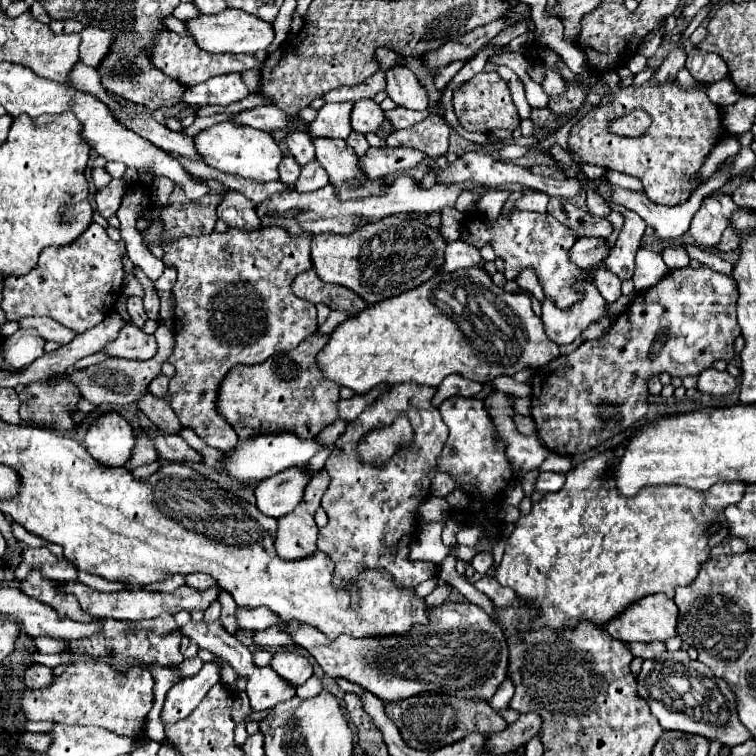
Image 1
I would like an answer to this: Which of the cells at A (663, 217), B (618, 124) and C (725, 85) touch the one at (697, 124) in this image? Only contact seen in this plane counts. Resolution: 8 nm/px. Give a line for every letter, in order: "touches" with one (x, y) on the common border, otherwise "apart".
A: touches (669, 205)
B: touches (625, 114)
C: touches (710, 98)

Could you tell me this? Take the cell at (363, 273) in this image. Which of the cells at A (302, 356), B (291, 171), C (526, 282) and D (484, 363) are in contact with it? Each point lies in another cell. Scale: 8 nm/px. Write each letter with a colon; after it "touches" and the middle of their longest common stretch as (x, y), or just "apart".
A: apart
B: apart
C: apart
D: touches (402, 292)

